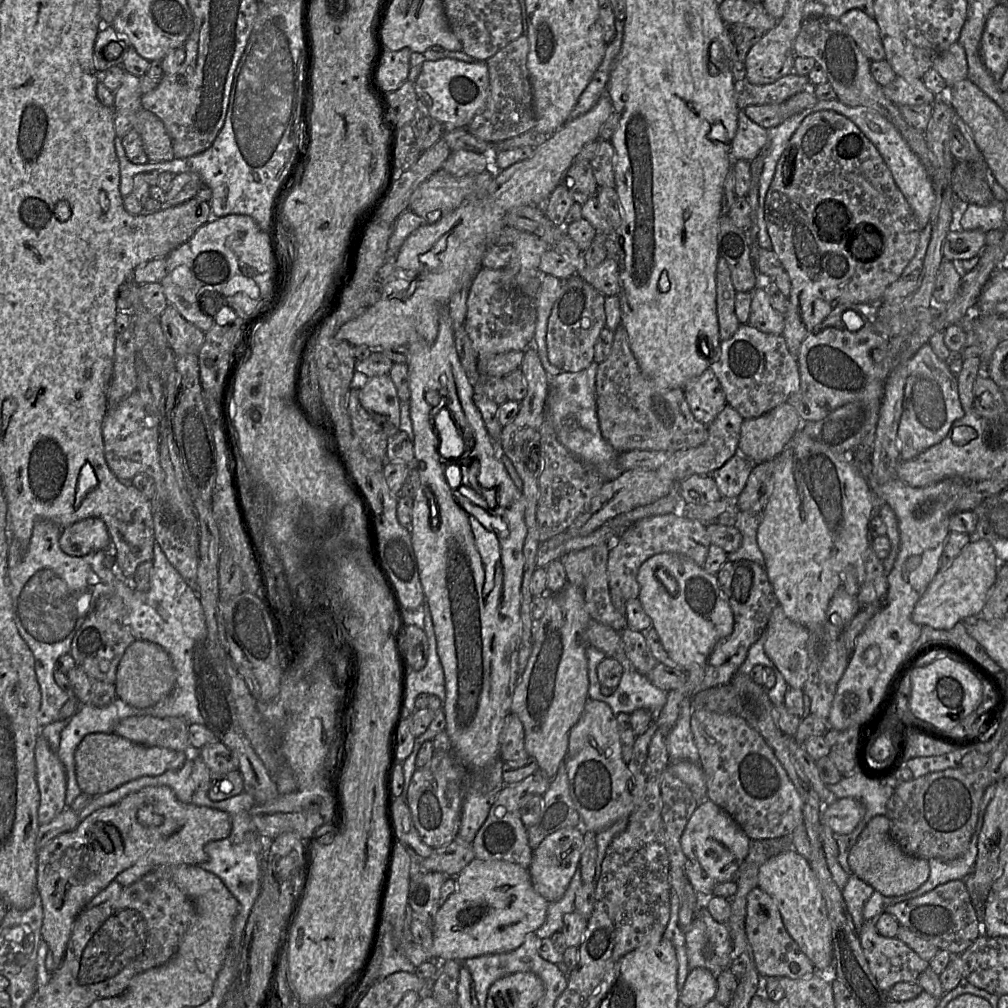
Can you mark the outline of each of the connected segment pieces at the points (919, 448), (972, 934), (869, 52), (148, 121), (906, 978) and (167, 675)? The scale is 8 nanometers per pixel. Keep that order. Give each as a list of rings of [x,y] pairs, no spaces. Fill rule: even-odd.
[[[928,343],[906,362],[903,411],[897,430],[900,460],[911,460],[947,436],[953,423],[965,415],[958,394],[957,379]]]
[[[952,880],[938,885],[933,890],[909,900],[891,905],[885,912],[892,914],[900,925],[920,938],[960,955],[983,933],[979,913],[974,907],[965,880]]]
[[[853,9],[838,20],[870,62],[885,59],[879,26],[873,18],[860,10]]]
[[[140,109],[133,129],[140,135],[149,162],[160,163],[175,158],[171,138],[163,122],[152,112]]]
[[[865,920],[859,930],[859,937],[869,968],[879,987],[885,992],[899,982],[917,982],[920,974],[930,967],[928,961],[897,937],[888,938],[879,934],[872,920]]]
[[[136,639],[125,650],[117,668],[117,697],[133,707],[148,708],[170,694],[175,680],[175,669],[169,654],[156,643]]]

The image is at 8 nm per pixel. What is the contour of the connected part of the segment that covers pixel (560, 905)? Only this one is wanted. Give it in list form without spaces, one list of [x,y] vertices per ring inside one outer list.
[[[579,863],[563,897],[557,902],[549,903],[546,920],[536,932],[540,939],[551,938],[554,933],[561,931],[564,925],[565,915],[575,911],[576,894],[582,884],[583,881]]]

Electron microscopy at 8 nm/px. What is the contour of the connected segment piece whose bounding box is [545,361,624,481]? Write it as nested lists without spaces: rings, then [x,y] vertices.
[[[592,362],[589,367],[579,372],[561,372],[549,377],[549,389],[545,402],[545,416],[554,428],[559,442],[574,456],[578,457],[582,464],[594,465],[600,475],[606,481],[613,480],[623,474],[624,470],[618,462],[619,452],[617,452],[602,436],[596,398],[596,374],[598,363]]]

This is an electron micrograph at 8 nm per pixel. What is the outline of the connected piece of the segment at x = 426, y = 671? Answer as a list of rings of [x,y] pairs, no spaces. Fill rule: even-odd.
[[[426,598],[420,606],[422,606],[425,614],[424,631],[428,638],[429,655],[421,670],[409,671],[405,716],[412,716],[416,711],[415,701],[421,694],[437,696],[442,703],[446,699],[444,670],[438,655],[432,614]]]

